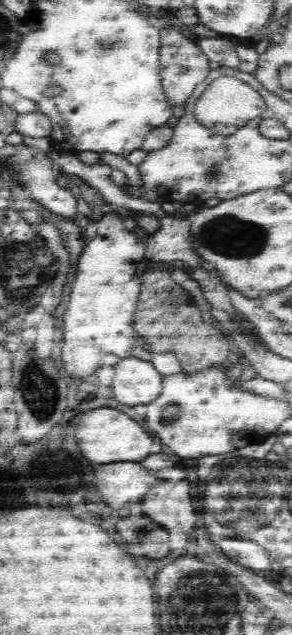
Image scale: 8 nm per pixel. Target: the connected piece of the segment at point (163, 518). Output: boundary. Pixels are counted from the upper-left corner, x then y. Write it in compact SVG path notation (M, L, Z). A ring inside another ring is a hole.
M165 481L151 487L143 498L143 515L157 521L169 533L191 533L195 529L195 509L191 503L191 485L187 481Z

